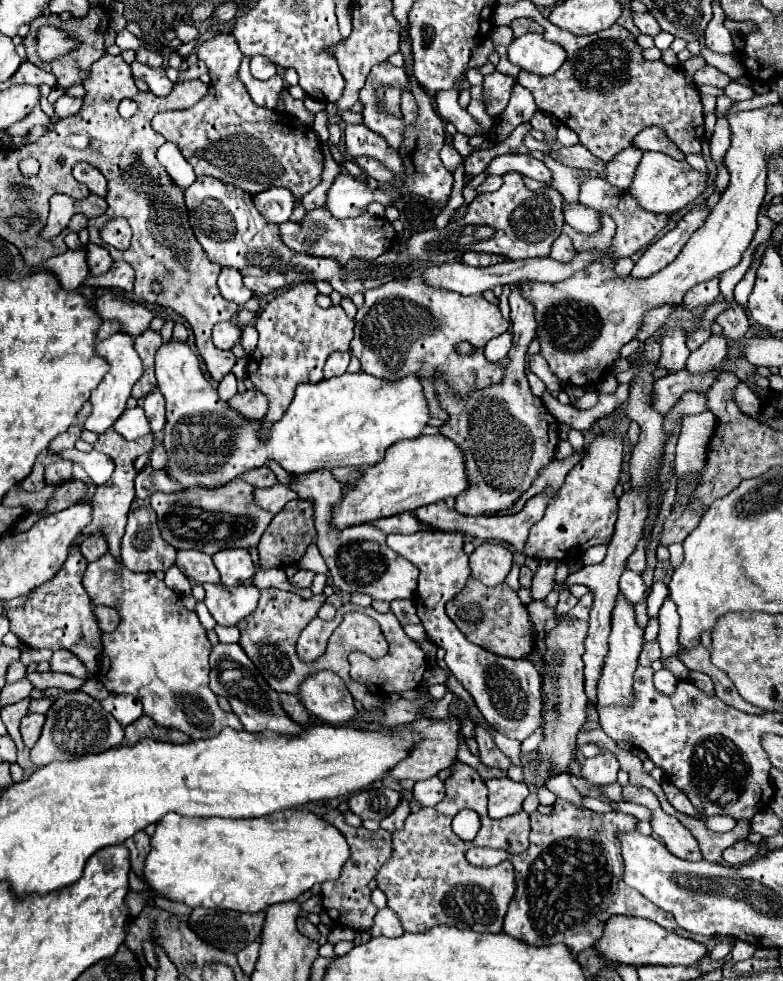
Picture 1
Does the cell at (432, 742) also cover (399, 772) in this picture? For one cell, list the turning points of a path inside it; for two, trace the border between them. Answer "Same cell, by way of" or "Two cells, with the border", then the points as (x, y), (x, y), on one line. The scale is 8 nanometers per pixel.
Same cell, by way of (421, 758)

